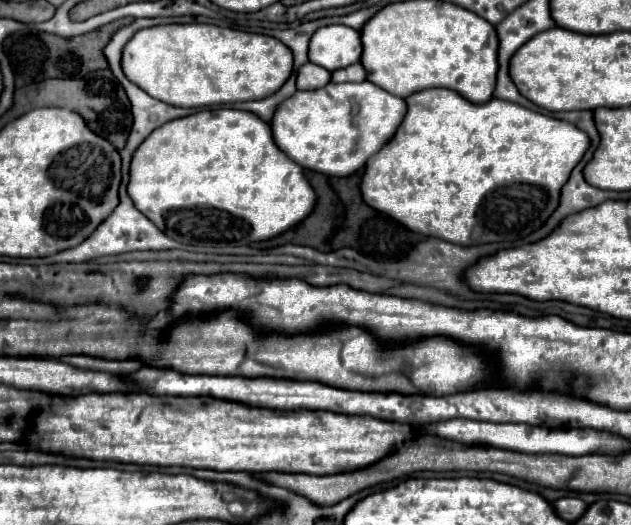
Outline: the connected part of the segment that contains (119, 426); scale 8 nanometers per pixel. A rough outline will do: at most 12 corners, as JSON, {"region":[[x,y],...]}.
{"region":[[56,395],[28,445],[154,467],[334,475],[406,423],[214,397]]}

